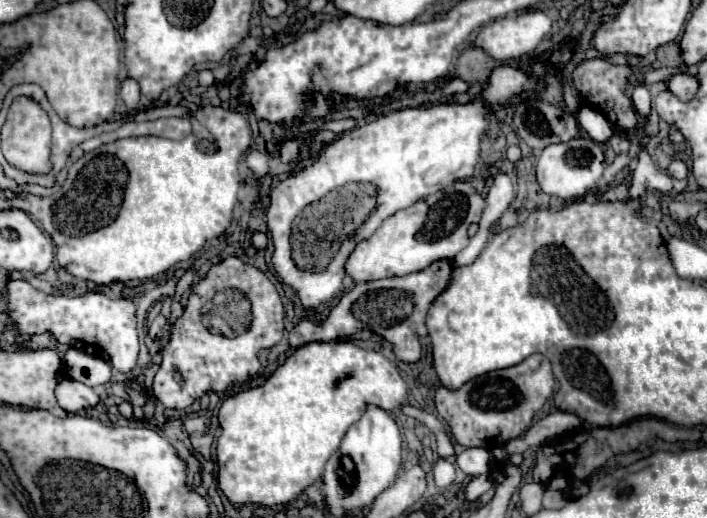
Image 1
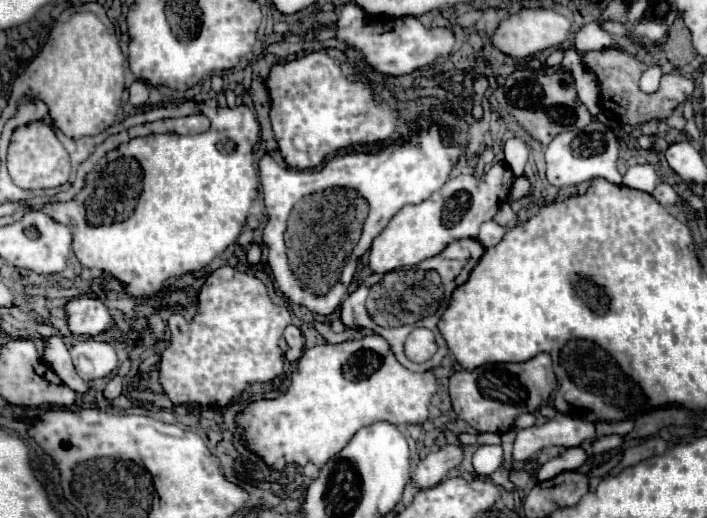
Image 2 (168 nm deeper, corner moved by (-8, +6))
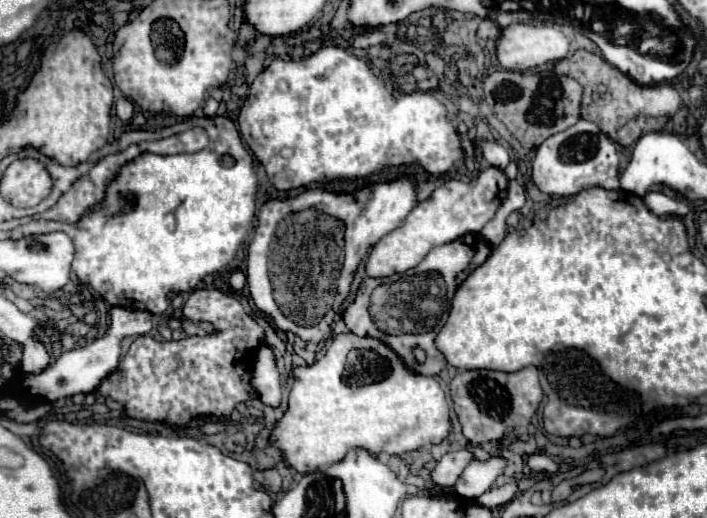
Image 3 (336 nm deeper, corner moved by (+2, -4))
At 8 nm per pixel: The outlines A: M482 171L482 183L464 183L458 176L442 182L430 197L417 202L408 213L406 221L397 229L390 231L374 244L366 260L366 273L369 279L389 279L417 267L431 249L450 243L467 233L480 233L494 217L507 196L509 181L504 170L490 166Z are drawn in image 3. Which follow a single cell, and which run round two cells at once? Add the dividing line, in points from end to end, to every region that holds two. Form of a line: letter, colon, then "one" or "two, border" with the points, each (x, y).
A: one

